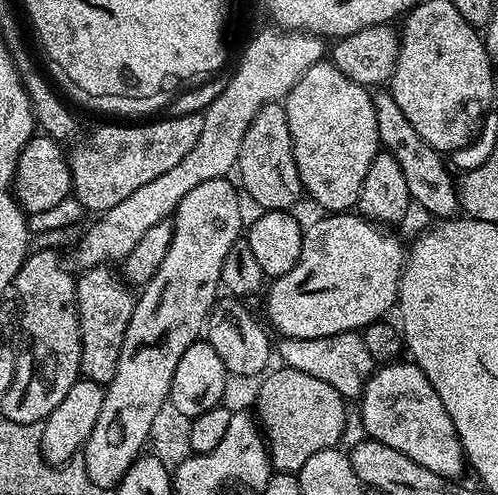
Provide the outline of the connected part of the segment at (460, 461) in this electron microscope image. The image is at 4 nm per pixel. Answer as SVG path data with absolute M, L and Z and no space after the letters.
M398 359L374 368L365 381L359 404L361 425L372 440L403 451L407 459L415 459L419 467L427 467L427 471L435 471L440 477L457 479L461 472L466 472L467 462L455 423L451 423L451 415L447 415L447 407L443 407L443 399L439 399L427 375L412 360Z

